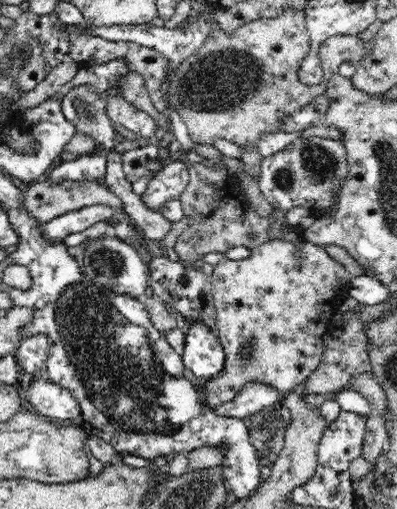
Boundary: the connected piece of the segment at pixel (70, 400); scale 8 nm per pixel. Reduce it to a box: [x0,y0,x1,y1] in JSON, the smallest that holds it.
[27,378,80,421]

